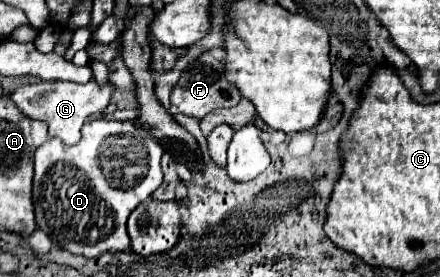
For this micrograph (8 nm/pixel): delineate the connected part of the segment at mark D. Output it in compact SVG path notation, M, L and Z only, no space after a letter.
M91 119L81 129L81 141L77 145L63 145L63 141L49 139L35 151L35 177L33 177L33 207L37 227L43 229L61 249L67 249L85 257L99 257L107 251L129 249L127 217L143 203L163 181L161 171L163 147L147 133L133 125L133 121L105 121Z

